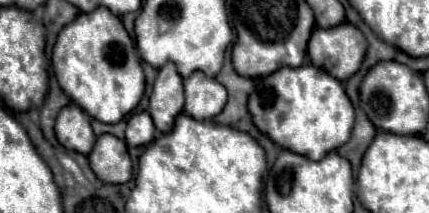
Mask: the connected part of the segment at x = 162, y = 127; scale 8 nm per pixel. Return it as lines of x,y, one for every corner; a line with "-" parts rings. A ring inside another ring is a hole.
166,64
158,70
148,110
158,132
170,132
182,108
184,108
182,76
176,72
174,64

